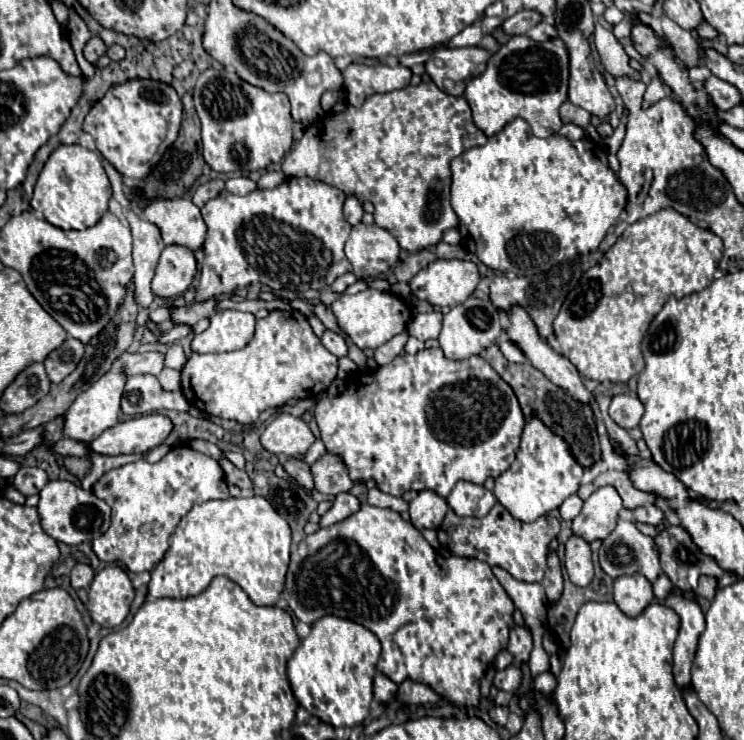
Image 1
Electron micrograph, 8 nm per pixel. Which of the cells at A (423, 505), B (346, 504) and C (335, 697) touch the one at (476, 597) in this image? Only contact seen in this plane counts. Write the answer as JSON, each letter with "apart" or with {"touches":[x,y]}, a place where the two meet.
{"A":{"touches":[414,527]},"B":{"touches":[342,519]},"C":{"touches":[359,625]}}

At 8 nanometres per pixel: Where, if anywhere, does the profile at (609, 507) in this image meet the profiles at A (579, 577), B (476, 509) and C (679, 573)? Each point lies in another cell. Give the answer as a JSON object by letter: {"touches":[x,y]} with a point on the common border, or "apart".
{"A":{"touches":[581,537]},"B":"apart","C":"apart"}

